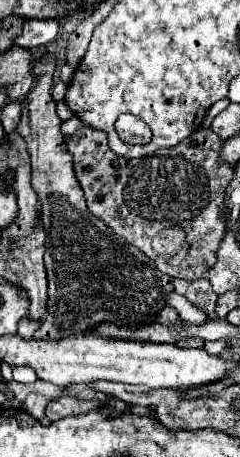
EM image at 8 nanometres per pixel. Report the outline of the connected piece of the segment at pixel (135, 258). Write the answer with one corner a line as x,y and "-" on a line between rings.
54,55
34,63
36,87
22,103
22,119
16,129
28,143
32,157
32,189
38,195
40,219
46,231
44,263
48,273
48,311
34,339
58,341
72,335
88,335
100,323
114,323
118,327
156,323
158,313
166,307
168,293
174,291
172,277
158,271
154,261
136,247
130,247
88,211
72,169
66,139
60,131
62,121
56,115
56,103
50,95
54,65

